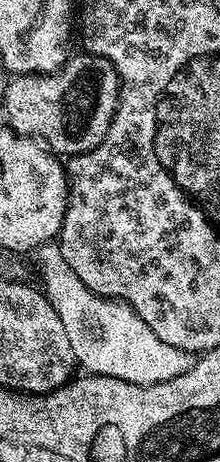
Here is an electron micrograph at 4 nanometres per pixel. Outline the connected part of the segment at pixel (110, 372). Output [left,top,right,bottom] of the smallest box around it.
[34,244,196,385]

